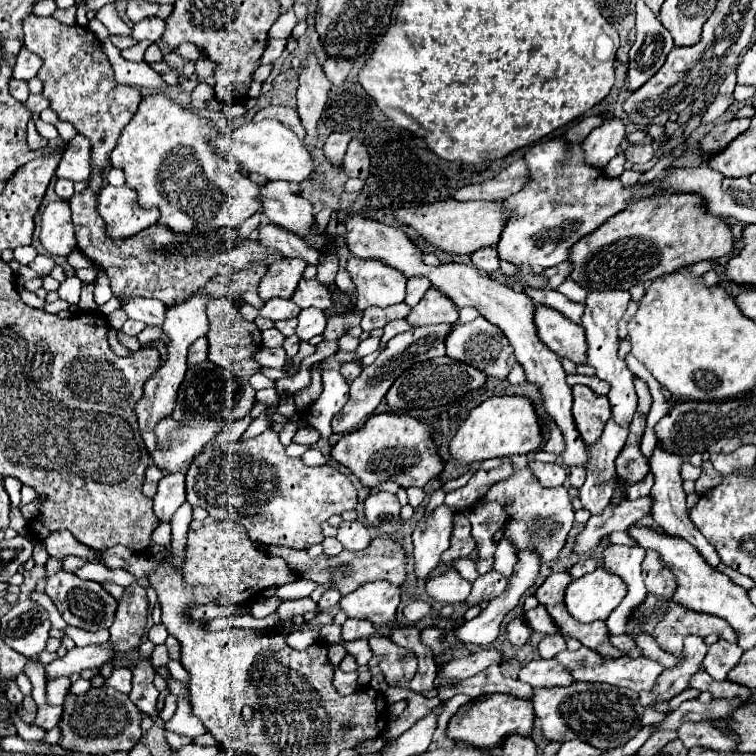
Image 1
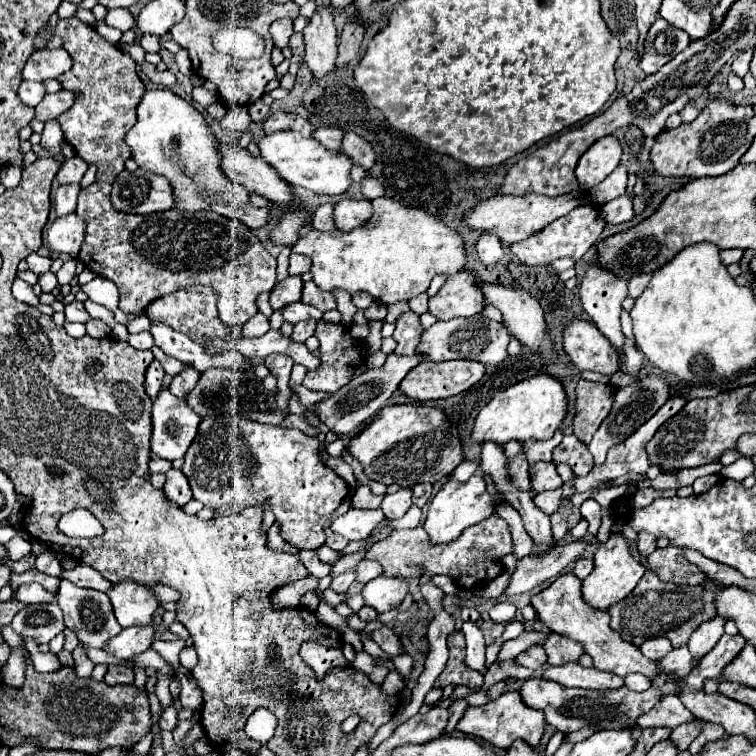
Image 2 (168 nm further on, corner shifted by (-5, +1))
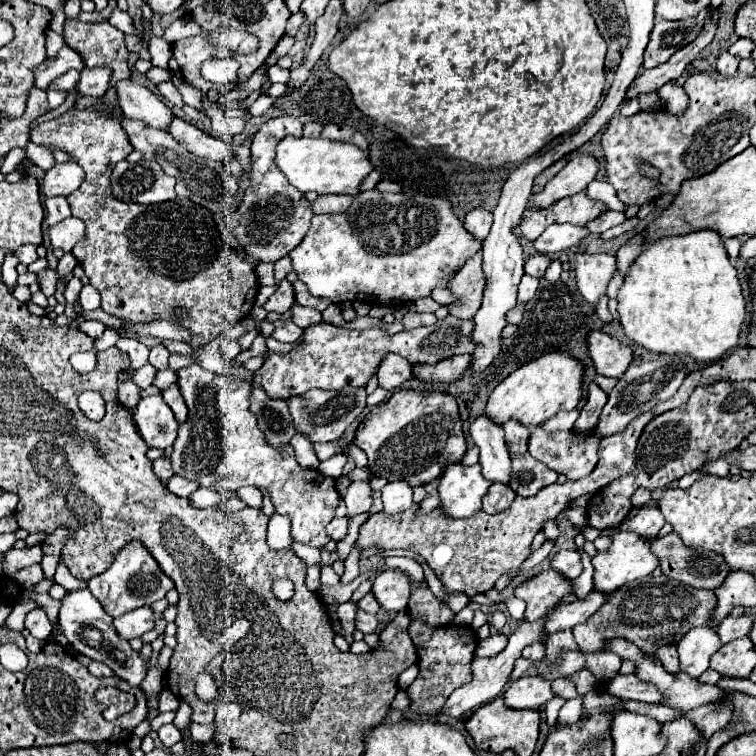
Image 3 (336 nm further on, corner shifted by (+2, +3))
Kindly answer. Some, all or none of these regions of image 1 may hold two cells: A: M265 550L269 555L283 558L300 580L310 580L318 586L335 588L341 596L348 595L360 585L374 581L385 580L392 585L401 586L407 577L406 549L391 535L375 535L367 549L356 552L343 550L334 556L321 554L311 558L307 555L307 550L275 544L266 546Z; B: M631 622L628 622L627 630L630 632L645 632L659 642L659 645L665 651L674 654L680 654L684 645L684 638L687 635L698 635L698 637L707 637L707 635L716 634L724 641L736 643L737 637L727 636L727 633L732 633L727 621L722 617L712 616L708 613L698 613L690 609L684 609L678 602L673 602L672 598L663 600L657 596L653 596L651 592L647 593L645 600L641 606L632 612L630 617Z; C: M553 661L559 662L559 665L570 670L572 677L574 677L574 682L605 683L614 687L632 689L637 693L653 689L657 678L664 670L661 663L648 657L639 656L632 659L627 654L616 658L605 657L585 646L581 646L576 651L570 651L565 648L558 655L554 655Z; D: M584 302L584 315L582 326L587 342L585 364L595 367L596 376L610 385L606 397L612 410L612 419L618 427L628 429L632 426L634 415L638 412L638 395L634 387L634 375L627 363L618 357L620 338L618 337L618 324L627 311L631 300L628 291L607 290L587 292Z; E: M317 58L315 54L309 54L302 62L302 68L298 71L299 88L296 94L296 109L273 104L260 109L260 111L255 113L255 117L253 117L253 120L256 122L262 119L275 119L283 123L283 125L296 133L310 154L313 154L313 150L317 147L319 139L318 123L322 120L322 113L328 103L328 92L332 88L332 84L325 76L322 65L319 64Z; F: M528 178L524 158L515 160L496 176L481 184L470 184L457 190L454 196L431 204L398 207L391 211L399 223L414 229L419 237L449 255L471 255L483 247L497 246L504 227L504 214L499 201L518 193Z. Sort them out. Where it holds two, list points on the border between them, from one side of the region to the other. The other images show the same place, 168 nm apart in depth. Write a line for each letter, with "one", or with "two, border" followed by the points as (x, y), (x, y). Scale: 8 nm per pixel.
A: one
B: one
C: one
D: one
E: two, border (296, 109), (305, 131), (302, 139)
F: two, border (450, 198), (460, 201), (483, 199), (498, 202)

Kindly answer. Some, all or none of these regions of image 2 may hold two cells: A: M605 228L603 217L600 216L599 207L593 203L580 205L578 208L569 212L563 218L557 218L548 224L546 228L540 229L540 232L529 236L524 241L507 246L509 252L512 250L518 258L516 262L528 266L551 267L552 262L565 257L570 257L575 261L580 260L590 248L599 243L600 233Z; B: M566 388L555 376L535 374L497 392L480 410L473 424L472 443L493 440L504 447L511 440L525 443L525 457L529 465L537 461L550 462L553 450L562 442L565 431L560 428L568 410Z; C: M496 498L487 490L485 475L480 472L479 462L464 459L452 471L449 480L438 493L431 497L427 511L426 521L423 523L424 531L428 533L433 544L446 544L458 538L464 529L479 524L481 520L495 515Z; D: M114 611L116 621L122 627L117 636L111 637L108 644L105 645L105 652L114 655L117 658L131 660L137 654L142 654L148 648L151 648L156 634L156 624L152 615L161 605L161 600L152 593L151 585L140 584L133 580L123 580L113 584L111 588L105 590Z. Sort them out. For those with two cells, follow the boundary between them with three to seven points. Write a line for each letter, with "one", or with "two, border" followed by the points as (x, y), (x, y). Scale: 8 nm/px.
A: one
B: two, border (559, 426), (548, 439), (531, 440), (525, 443)
C: two, border (479, 472), (475, 472), (464, 481), (451, 477)
D: two, border (152, 619), (147, 624), (132, 625), (122, 629)

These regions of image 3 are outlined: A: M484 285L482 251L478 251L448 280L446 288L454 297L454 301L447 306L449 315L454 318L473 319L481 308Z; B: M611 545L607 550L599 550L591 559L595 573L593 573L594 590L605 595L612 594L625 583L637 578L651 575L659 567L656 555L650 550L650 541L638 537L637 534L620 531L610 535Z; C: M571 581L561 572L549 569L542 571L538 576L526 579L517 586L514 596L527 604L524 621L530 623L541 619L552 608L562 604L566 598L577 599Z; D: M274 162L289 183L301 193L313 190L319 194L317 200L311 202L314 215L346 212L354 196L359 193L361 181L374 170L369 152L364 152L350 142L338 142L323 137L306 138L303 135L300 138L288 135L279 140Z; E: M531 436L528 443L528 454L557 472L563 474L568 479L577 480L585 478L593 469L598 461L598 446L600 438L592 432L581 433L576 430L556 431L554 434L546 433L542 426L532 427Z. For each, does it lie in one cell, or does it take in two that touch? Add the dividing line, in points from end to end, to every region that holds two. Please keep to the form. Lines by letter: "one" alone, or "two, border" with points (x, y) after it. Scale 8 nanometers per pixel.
A: one
B: one
C: one
D: two, border (319, 195), (347, 193), (353, 196)
E: one

